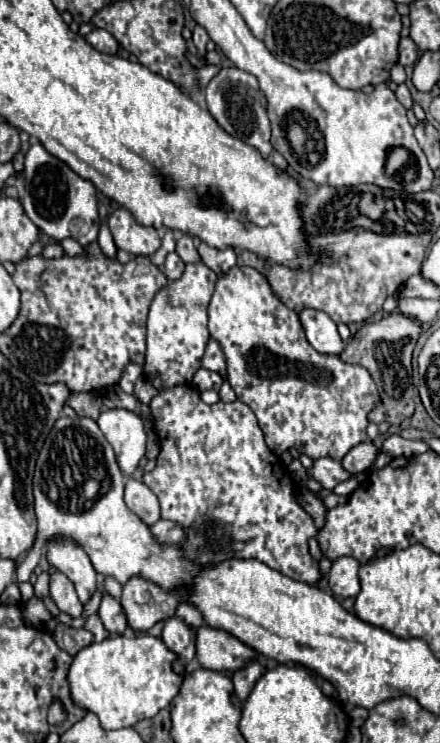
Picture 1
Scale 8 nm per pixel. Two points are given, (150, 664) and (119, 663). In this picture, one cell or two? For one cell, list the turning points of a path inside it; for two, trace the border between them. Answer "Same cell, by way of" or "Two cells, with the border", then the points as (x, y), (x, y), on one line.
Same cell, by way of (147, 666)

